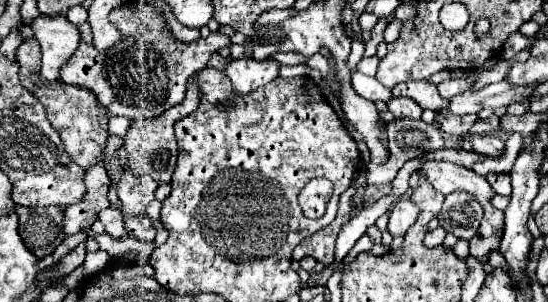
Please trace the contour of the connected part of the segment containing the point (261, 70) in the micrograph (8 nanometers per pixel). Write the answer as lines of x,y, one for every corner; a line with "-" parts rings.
243,57
227,65
227,77
231,79
233,87
239,93
249,93
273,81
279,75
279,69
281,69
281,63
273,57
265,57
265,59

